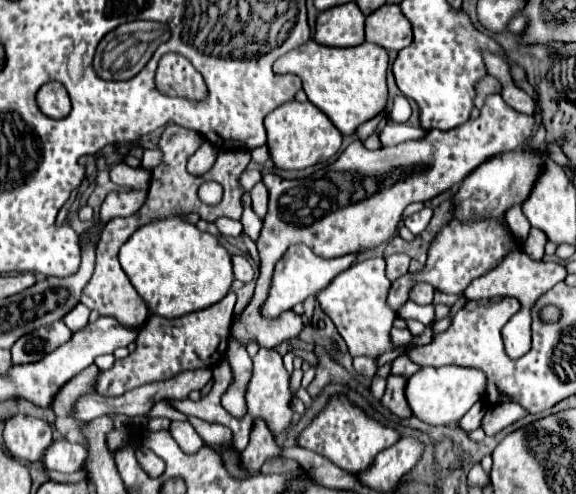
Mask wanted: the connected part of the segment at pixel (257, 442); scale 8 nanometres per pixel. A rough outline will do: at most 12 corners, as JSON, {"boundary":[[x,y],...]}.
{"boundary":[[254,424],[242,464],[250,472],[280,456],[282,448],[266,428]]}

